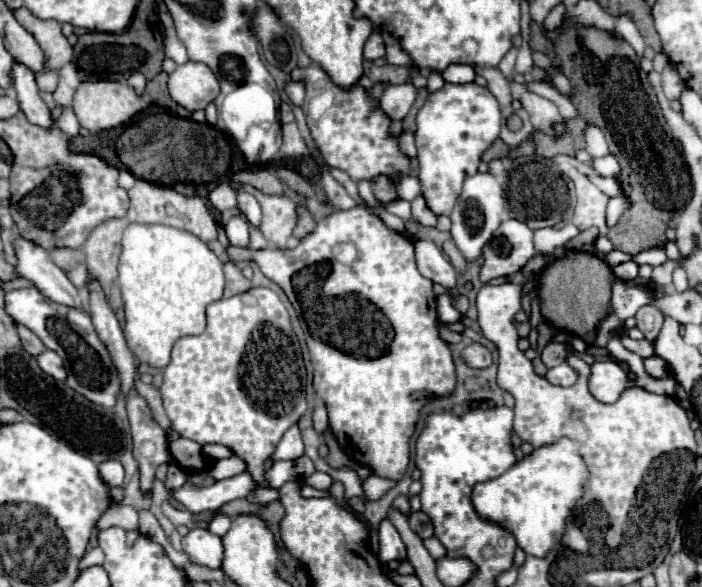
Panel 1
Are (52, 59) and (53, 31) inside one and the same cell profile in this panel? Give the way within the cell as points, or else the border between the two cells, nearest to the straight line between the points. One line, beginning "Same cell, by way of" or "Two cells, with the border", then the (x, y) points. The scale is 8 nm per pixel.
Same cell, by way of (51, 45)

